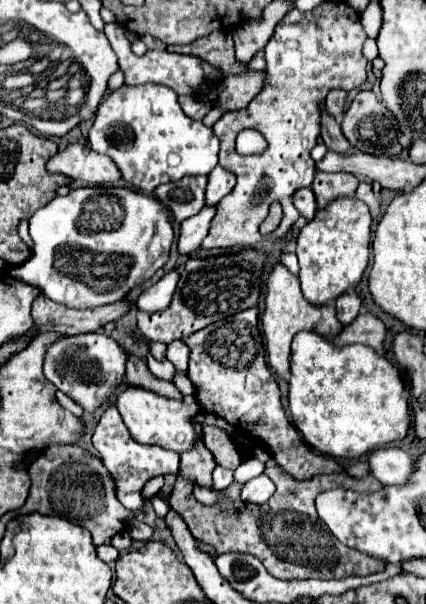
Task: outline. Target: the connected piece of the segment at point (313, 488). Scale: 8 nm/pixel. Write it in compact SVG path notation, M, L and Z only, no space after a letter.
M197 440L195 448L191 452L185 452L181 456L181 472L177 476L175 488L171 492L171 504L181 504L181 516L187 518L187 526L191 534L205 542L215 546L217 554L227 552L241 552L241 554L253 554L263 562L269 574L281 580L291 578L343 578L343 576L369 576L375 572L385 570L385 562L381 558L369 556L365 552L353 550L343 546L327 528L321 524L315 512L315 498L319 492L325 492L329 488L353 488L353 490L365 490L379 492L381 482L373 476L365 478L353 478L347 474L321 474L313 480L297 482L285 472L279 472L275 468L267 468L265 474L277 484L277 490L273 498L265 504L245 504L241 500L221 500L215 506L205 506L197 502L191 494L193 484L209 486L211 488L211 472L215 468L213 454L203 446L201 440Z

